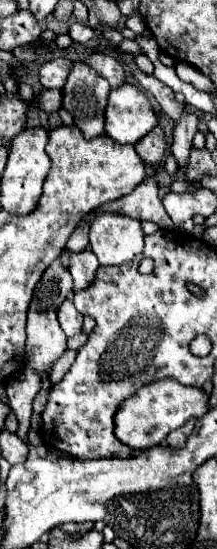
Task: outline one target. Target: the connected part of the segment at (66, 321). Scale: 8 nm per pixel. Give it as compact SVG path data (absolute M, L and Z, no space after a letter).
M64 300L58 306L58 322L66 332L66 336L74 336L82 330L82 314L74 308L72 300Z

